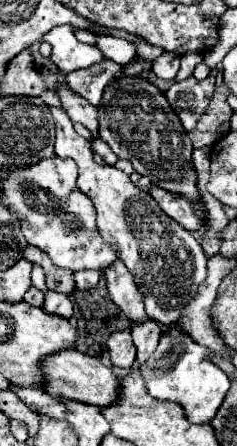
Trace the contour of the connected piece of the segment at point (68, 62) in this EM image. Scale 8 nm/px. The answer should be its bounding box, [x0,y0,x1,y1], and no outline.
[44,24,104,73]

